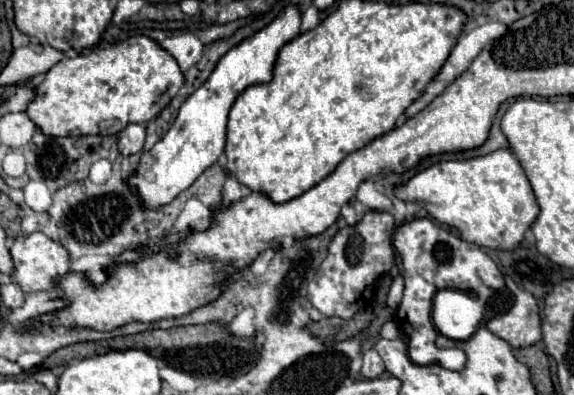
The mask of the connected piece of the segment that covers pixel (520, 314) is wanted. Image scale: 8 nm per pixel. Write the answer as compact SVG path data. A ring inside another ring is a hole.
M505 276L505 285L515 294L516 302L504 316L492 318L486 328L504 338L512 348L526 348L542 340L538 304L530 292L521 290L507 277L509 276Z

